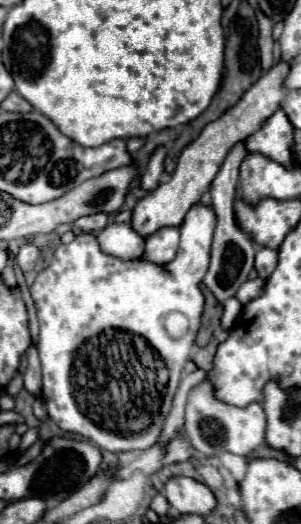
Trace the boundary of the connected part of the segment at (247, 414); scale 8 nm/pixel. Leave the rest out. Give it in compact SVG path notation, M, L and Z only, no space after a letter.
M205 379L199 383L187 397L187 407L185 407L185 425L183 425L183 435L189 437L191 445L207 455L219 455L221 451L229 451L235 455L247 455L249 451L261 447L265 443L265 411L259 403L251 403L243 409L227 405L223 401L217 401L213 397L213 389L209 381Z

